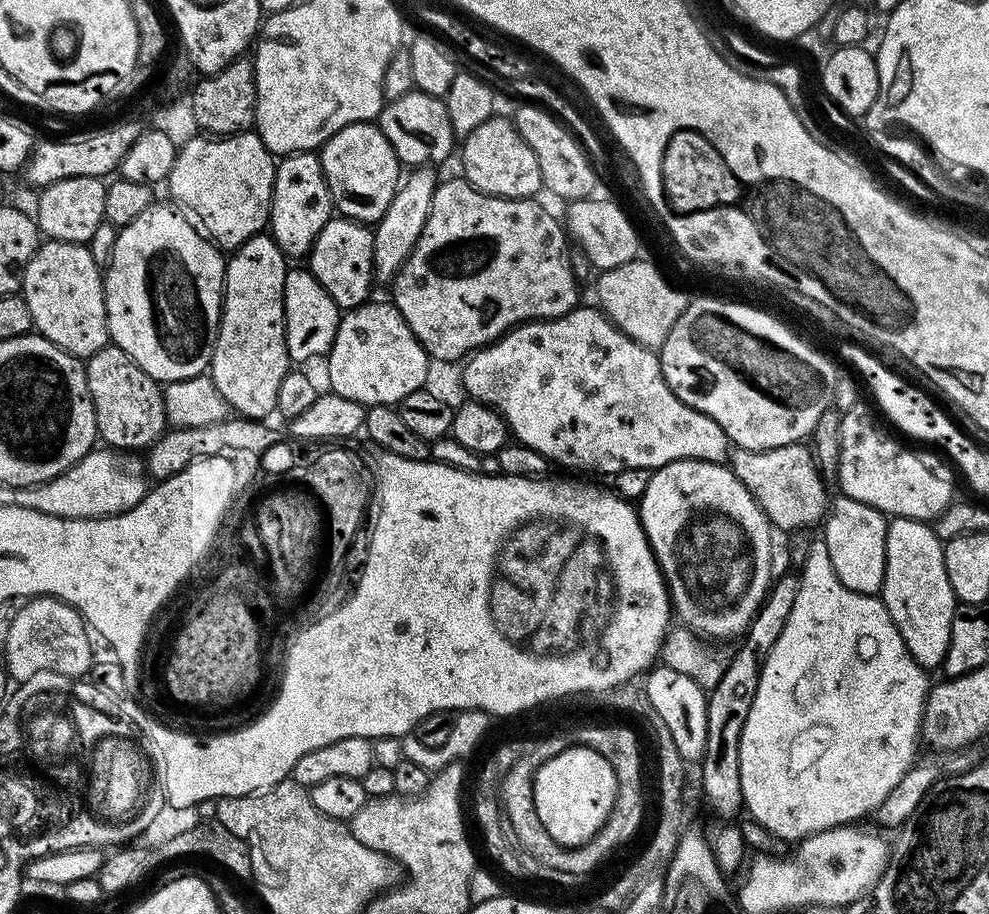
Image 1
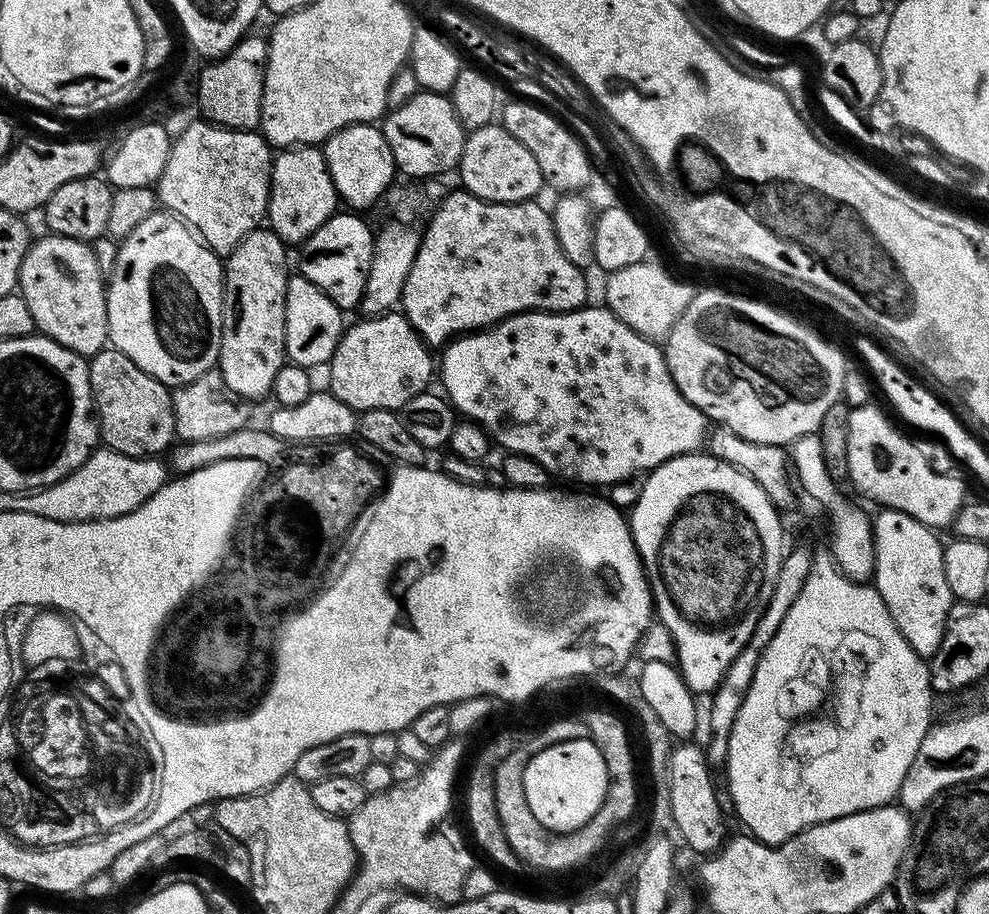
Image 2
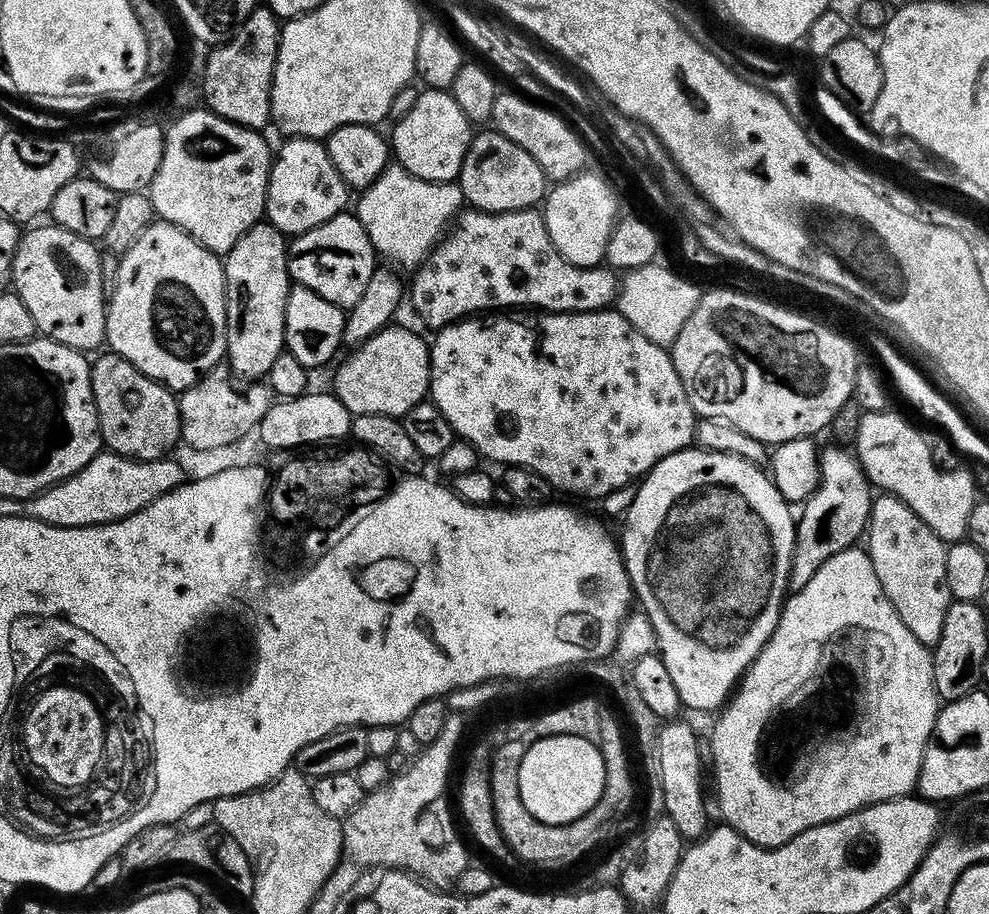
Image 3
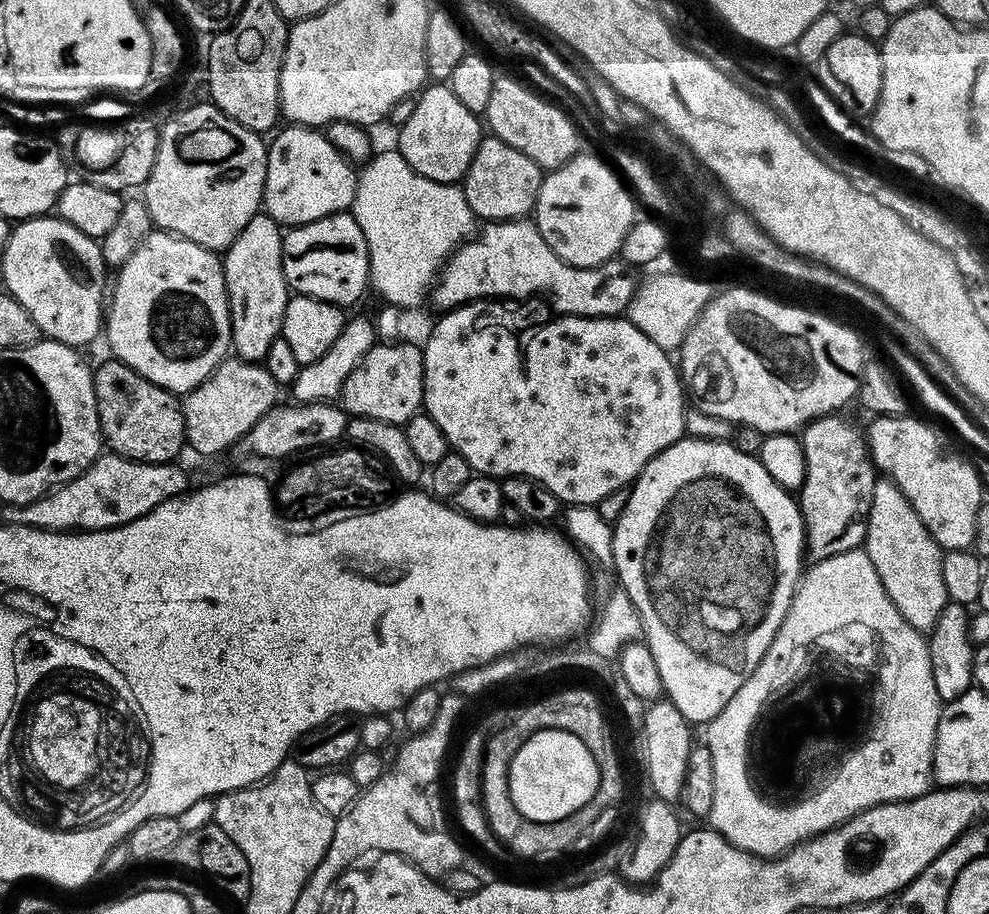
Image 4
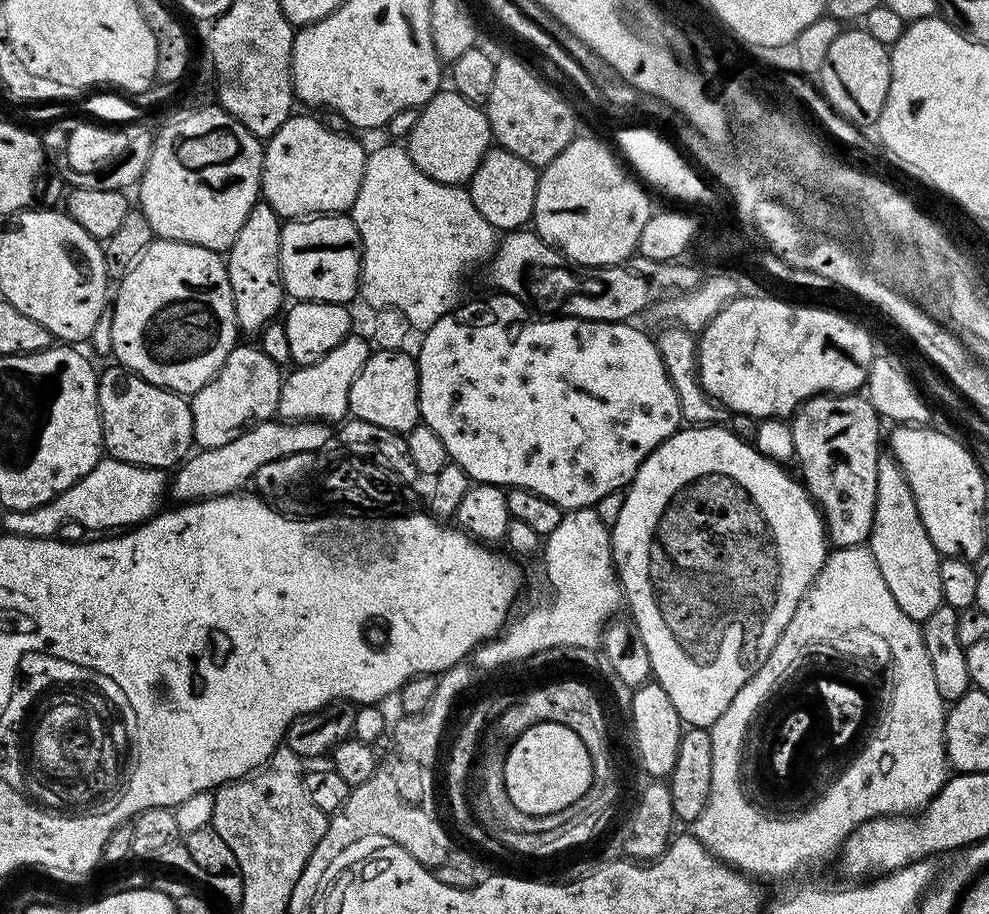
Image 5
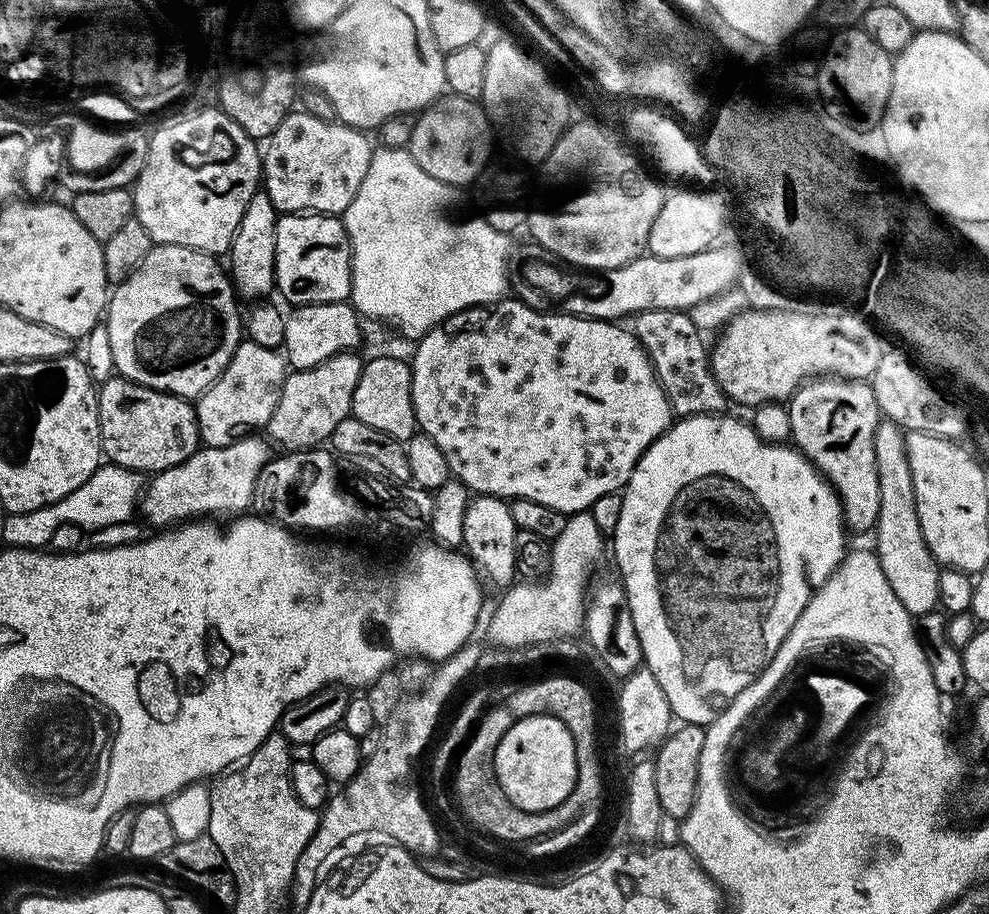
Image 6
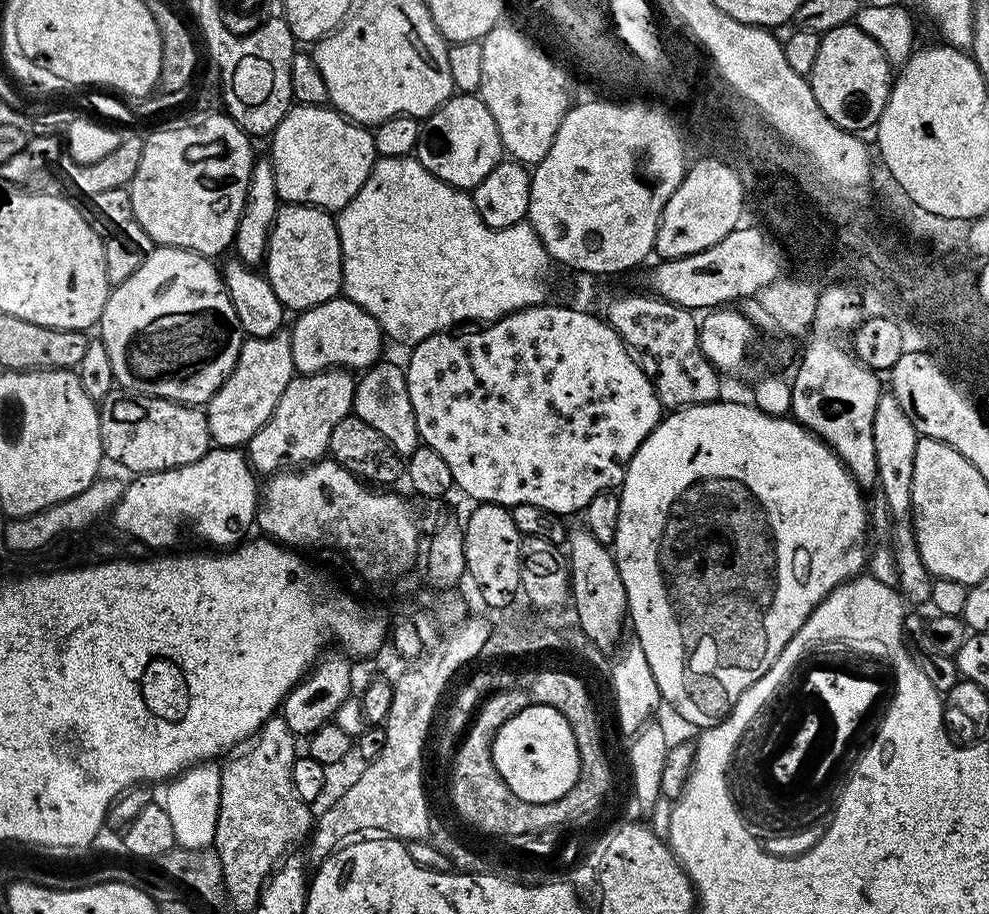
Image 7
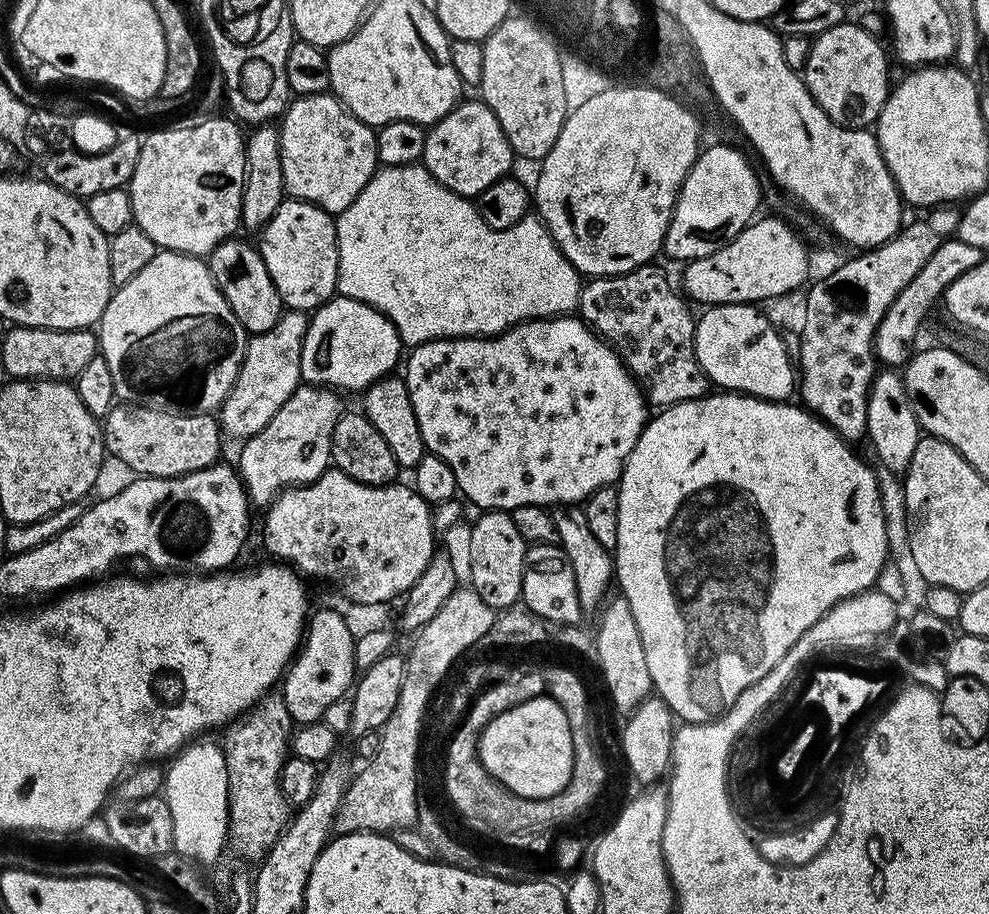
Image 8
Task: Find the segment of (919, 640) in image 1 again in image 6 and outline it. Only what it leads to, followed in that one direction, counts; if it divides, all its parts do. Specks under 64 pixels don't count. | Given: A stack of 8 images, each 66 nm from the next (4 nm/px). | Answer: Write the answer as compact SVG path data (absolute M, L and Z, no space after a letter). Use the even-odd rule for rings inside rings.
M887 418L881 419L874 434L874 462L878 466L878 491L882 493L882 506L878 510L878 522L874 529L874 551L880 560L882 574L886 574L886 582L890 582L898 602L906 606L912 617L919 618L928 612L937 611L940 602L938 574L941 565L930 554L926 538L922 538L905 429Z

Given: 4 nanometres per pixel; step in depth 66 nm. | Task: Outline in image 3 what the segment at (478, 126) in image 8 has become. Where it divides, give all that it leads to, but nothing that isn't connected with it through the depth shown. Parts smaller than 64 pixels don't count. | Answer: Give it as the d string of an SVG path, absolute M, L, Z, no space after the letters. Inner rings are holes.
M425 87L418 102L414 102L406 118L391 125L390 152L395 163L400 164L410 174L435 184L455 181L462 170L462 158L474 135L474 124L462 112L451 91L442 88Z

